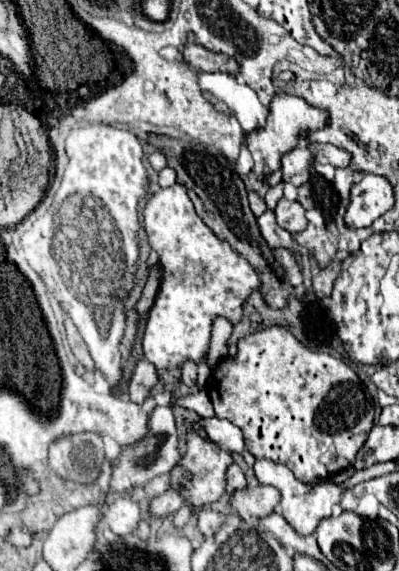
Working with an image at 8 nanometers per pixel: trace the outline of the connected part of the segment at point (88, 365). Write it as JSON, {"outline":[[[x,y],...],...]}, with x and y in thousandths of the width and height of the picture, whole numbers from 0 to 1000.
{"outline":[[[165,564],[165,581],[170,581],[170,602],[175,602],[180,620],[190,623],[190,630],[195,630],[216,648],[241,648],[236,630],[231,630],[216,602],[211,602],[211,595],[206,595],[206,588],[195,585],[195,578],[190,578],[190,571],[185,571],[180,564]]]}

